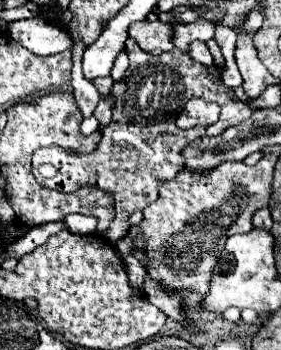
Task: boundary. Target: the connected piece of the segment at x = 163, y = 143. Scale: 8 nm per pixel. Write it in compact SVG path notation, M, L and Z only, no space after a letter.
M133 39L125 41L125 53L129 55L129 69L121 81L113 83L111 93L115 95L113 123L103 131L103 139L93 153L77 155L63 147L43 147L33 153L33 175L35 179L55 191L77 191L79 187L97 187L113 195L115 219L103 233L109 241L117 243L129 231L129 215L137 209L145 209L157 199L159 185L173 179L181 167L183 157L179 151L187 141L187 131L175 125L175 113L185 107L191 97L203 97L221 105L225 127L241 123L253 111L243 105L231 87L221 83L221 71L209 69L189 57L185 51L177 51L173 65L167 67L161 57L145 53Z

